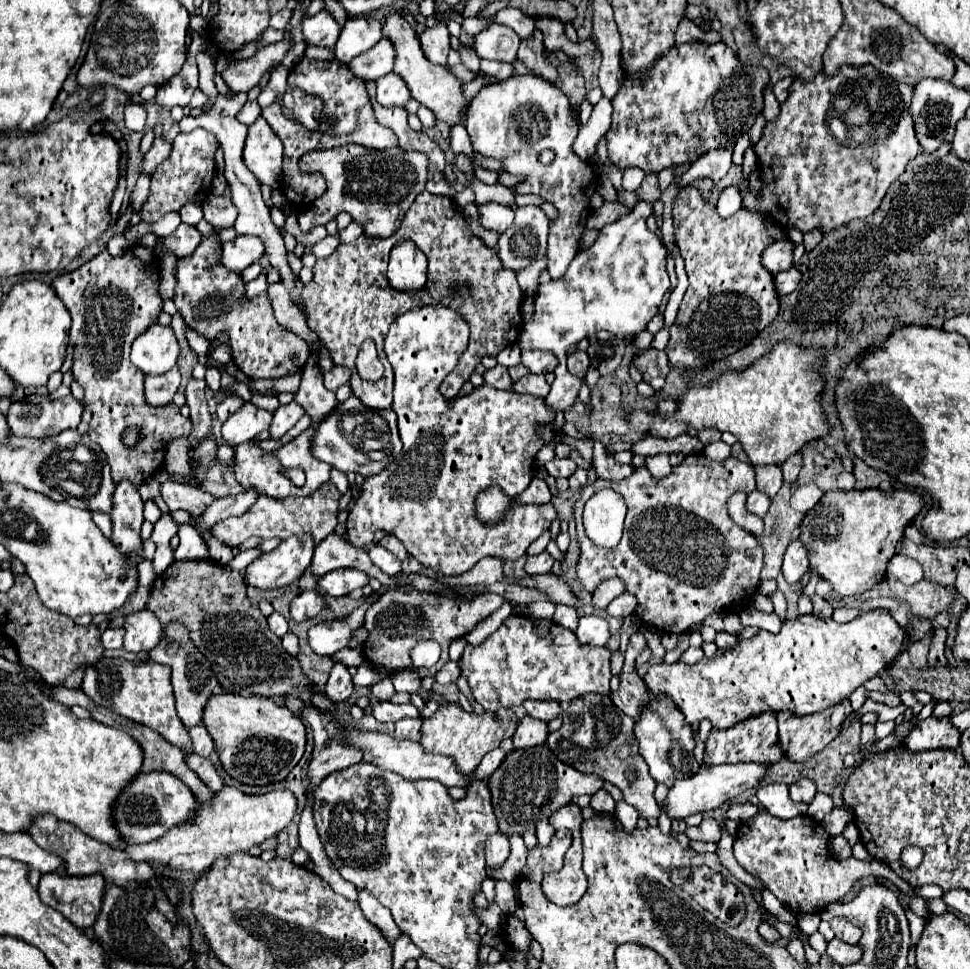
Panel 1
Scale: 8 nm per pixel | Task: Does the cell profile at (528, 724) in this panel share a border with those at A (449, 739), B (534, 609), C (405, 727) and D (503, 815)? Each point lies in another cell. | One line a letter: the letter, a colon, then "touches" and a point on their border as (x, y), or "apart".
A: touches (516, 729)
B: apart
C: apart
D: touches (529, 748)

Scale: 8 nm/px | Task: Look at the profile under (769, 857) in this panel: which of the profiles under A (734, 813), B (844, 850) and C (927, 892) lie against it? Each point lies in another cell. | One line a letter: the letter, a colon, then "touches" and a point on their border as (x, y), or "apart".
A: touches (752, 817)
B: touches (833, 854)
C: touches (919, 895)

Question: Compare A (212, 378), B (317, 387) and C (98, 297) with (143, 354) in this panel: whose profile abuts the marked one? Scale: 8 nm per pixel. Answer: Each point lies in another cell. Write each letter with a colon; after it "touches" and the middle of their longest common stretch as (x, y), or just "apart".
A: apart
B: apart
C: touches (130, 348)

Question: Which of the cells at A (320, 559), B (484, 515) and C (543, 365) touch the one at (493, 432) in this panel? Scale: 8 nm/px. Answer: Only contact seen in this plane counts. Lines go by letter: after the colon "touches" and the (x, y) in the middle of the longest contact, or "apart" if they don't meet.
A: touches (354, 545)
B: touches (500, 518)
C: apart

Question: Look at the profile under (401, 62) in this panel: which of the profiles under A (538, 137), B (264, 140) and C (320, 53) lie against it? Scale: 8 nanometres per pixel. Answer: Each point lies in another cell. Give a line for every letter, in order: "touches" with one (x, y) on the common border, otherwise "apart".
A: touches (467, 111)
B: apart
C: apart

